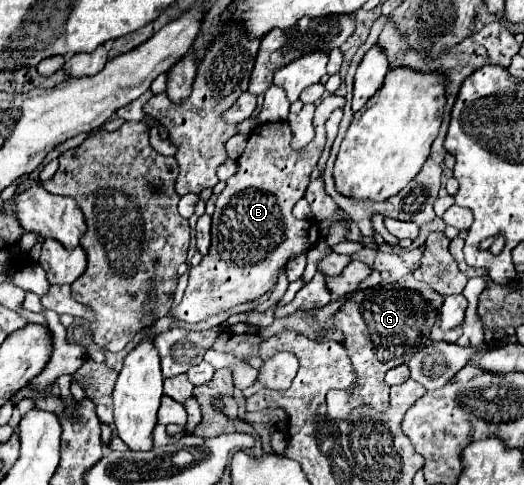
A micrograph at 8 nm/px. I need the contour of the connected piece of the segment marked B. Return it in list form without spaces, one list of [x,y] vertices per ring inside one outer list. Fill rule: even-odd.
[[[326,96],[322,102],[318,102],[316,112],[314,112],[314,140],[304,146],[302,150],[294,150],[290,146],[292,140],[292,130],[286,120],[280,122],[270,122],[270,124],[260,124],[252,130],[248,138],[248,146],[238,158],[238,172],[226,180],[226,188],[216,200],[216,212],[212,216],[212,246],[210,252],[202,258],[198,266],[192,266],[190,270],[190,280],[188,288],[184,292],[182,302],[174,308],[172,316],[174,320],[186,322],[186,324],[198,324],[210,316],[216,316],[222,310],[228,310],[236,304],[252,302],[258,300],[262,294],[274,288],[276,276],[282,268],[286,268],[288,260],[304,254],[310,250],[310,246],[318,240],[318,228],[316,222],[300,222],[292,216],[292,206],[300,200],[300,194],[304,194],[308,182],[310,182],[310,172],[314,170],[324,144],[326,144],[326,130],[324,122],[328,116],[344,106],[342,96]]]

